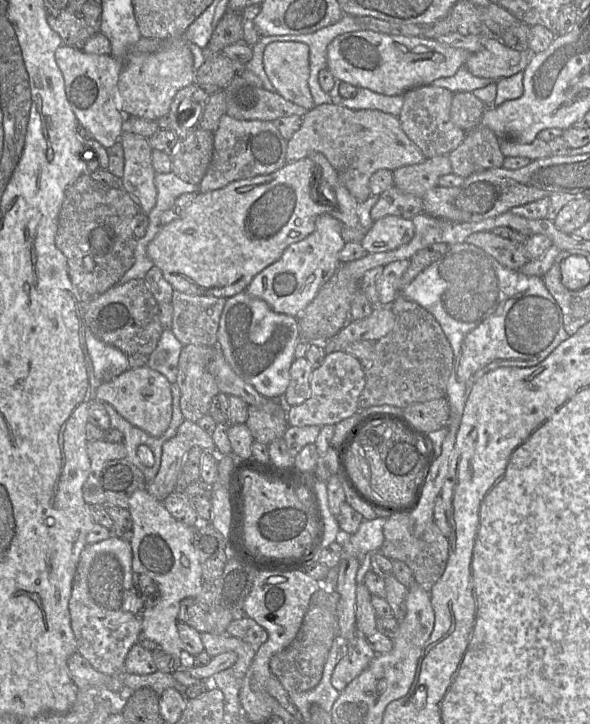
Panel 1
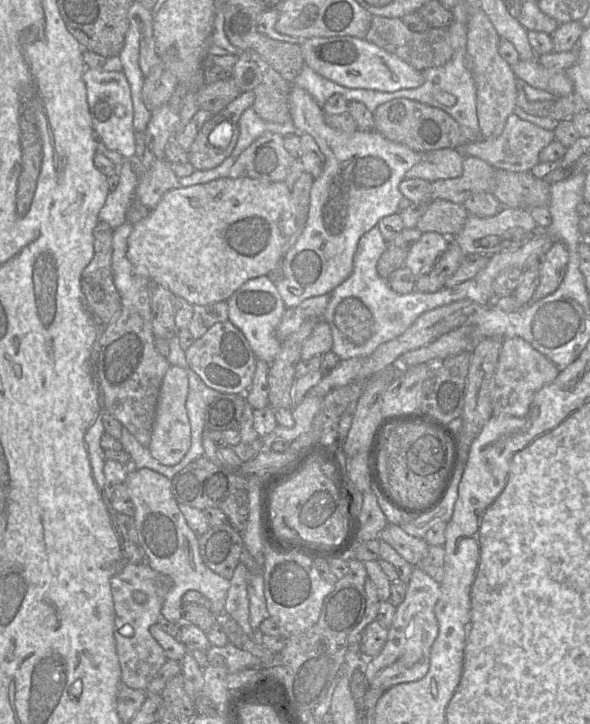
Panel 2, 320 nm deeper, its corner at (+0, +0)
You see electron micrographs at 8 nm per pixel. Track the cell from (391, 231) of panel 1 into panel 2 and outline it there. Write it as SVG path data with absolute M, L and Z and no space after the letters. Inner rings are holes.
M424 232L408 249L404 266L417 277L428 274L448 249L451 238L437 232Z

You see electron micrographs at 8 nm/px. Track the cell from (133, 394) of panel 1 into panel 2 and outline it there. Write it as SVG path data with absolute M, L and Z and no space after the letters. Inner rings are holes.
M170 365L160 387L151 440L148 445L151 456L164 466L173 466L179 463L191 446L191 427L185 407L187 394L187 370Z

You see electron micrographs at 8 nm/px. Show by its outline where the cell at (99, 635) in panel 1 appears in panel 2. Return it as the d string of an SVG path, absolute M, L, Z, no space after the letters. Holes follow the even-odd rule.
M128 562L122 571L111 577L110 587L115 610L114 638L121 667L121 682L133 689L146 690L149 682L168 660L162 647L151 635L150 626L157 624L165 596L173 587L173 580L170 576L153 570L147 564ZM136 591L141 591L146 594L146 601L144 603L137 603L133 599L133 594Z

